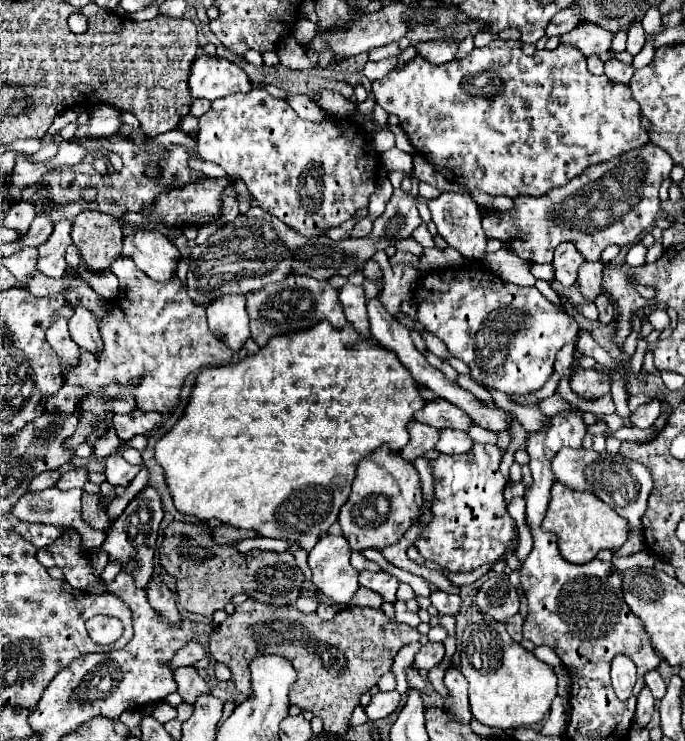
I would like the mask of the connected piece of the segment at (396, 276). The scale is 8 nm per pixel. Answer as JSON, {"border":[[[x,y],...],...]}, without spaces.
{"border":[[[378,251],[369,260],[376,261],[384,269],[384,287],[378,295],[380,303],[386,307],[386,311],[396,319],[400,315],[400,303],[412,298],[415,289],[418,288],[418,275],[414,267],[410,265],[392,265],[384,251]]]}

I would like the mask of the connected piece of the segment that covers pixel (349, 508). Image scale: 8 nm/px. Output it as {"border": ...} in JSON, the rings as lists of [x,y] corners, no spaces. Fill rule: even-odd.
{"border":[[[382,445],[356,465],[352,493],[340,509],[338,523],[352,551],[364,549],[382,551],[384,547],[390,547],[400,541],[406,529],[420,515],[420,505],[422,505],[422,491],[418,471],[414,469],[412,463],[404,461],[398,453],[392,453],[386,445]]]}

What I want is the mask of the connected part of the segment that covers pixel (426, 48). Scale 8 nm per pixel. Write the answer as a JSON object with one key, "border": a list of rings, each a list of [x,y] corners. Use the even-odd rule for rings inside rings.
{"border":[[[426,41],[416,45],[418,55],[430,61],[432,65],[442,65],[452,61],[456,55],[456,49],[458,49],[456,41]]]}

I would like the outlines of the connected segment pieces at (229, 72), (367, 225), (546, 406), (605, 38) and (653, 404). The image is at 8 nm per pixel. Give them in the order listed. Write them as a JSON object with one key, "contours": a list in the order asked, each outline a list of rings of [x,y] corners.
{"contours":[[[[200,55],[192,65],[190,89],[194,99],[214,101],[232,93],[248,93],[252,85],[238,65],[226,59]]],[[[365,217],[364,219],[361,219],[356,223],[354,226],[351,236],[357,238],[357,236],[360,237],[366,237],[366,235],[370,234],[370,231],[373,228],[373,222],[368,219],[368,217]]],[[[552,395],[552,397],[548,397],[548,399],[542,399],[540,405],[538,405],[538,409],[540,409],[544,415],[548,415],[548,417],[558,415],[558,413],[562,413],[562,411],[578,411],[576,407],[570,407],[570,403],[566,403],[566,399],[562,399],[560,395]]],[[[580,23],[570,33],[562,35],[560,43],[574,45],[584,57],[592,57],[592,55],[604,53],[610,47],[612,33],[598,25],[592,25],[592,23]]],[[[652,399],[644,405],[640,405],[632,415],[630,415],[630,421],[634,427],[640,427],[640,429],[648,429],[654,425],[654,421],[658,419],[660,415],[660,401],[658,399]]]]}

